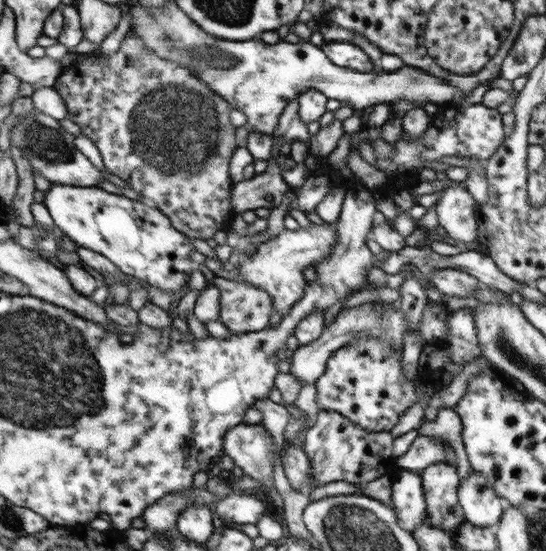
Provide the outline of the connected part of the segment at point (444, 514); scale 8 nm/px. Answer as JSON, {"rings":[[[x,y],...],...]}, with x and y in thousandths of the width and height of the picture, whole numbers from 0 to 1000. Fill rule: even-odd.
{"rings":[[[815,838],[782,846],[771,858],[771,873],[786,953],[826,971],[855,947],[853,935],[839,906],[844,869],[837,848]]]}

